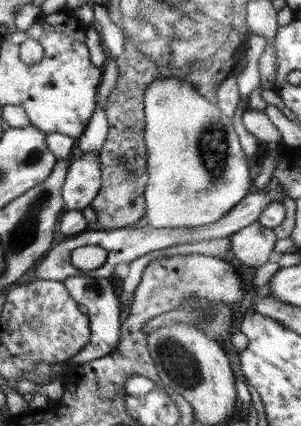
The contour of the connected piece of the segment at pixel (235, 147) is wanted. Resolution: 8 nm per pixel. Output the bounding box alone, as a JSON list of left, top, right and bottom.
[143,78,253,228]

